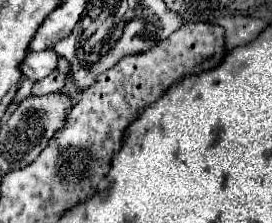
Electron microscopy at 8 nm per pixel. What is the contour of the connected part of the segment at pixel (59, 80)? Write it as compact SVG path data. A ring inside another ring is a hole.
M52 71L48 77L40 79L32 87L32 95L50 95L50 93L60 93L66 83L66 75L60 71Z

